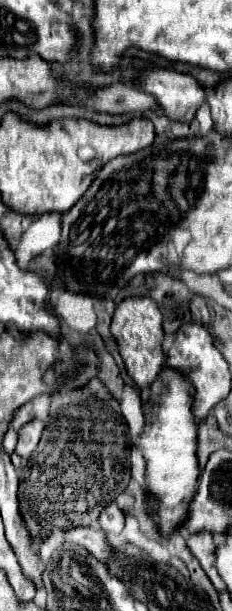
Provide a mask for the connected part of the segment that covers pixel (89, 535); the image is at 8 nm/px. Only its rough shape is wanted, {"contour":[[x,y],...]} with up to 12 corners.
{"contour":[[90,526],[60,530],[64,540],[82,544],[100,562],[108,556],[102,530]]}

